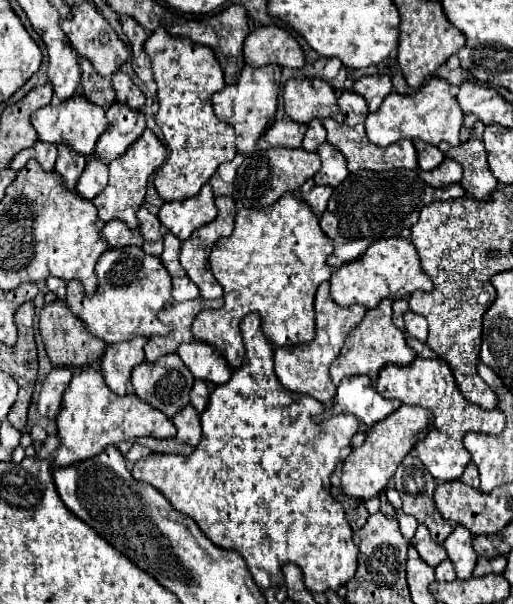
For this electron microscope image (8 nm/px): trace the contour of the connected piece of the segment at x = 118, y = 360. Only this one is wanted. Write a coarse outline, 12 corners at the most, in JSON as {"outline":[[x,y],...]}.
{"outline":[[110,344],[102,356],[106,386],[128,394],[132,368],[144,362],[144,344]]}

